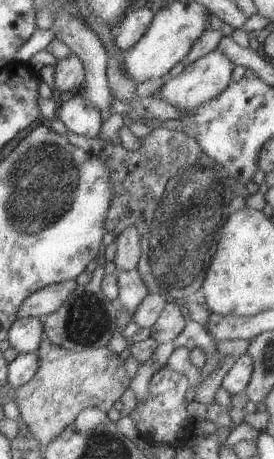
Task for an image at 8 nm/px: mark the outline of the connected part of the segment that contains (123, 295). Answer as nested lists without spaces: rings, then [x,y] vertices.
[[[137,267],[131,270],[115,270],[118,284],[117,302],[124,308],[124,311],[131,316],[137,308],[139,301],[148,293],[148,288],[143,282]]]

